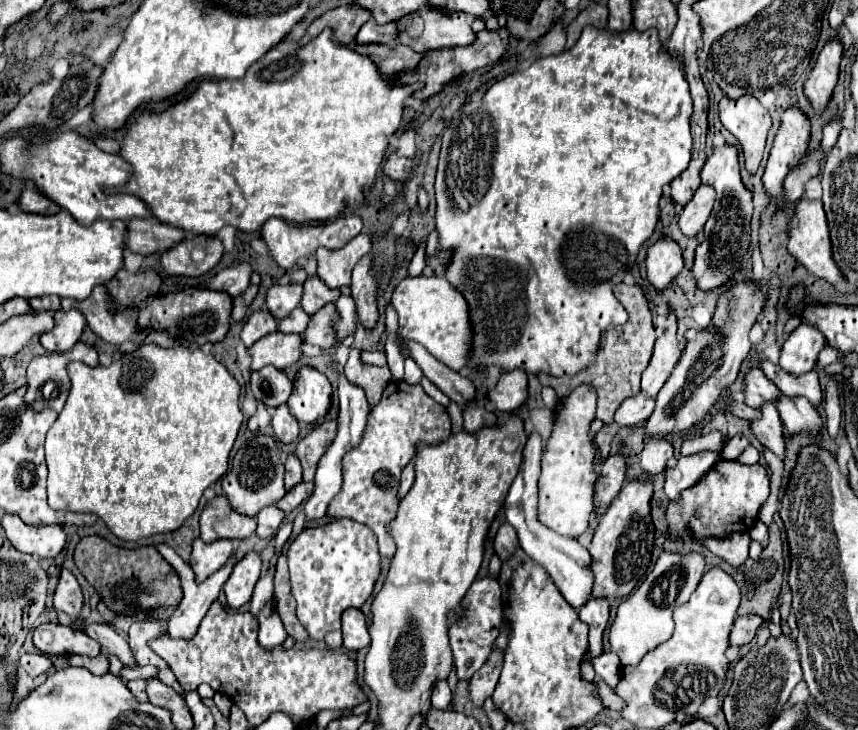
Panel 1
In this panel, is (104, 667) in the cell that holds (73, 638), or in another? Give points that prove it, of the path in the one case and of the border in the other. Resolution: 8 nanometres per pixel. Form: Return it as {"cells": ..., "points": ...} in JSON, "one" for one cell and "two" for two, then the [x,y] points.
{"cells":"two","points":[[69,657],[72,655],[97,657],[101,652]]}

